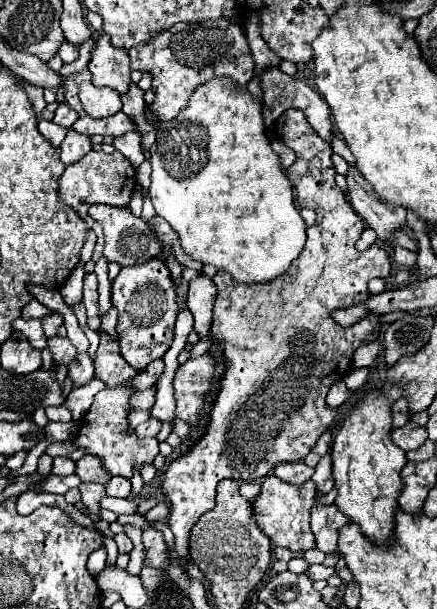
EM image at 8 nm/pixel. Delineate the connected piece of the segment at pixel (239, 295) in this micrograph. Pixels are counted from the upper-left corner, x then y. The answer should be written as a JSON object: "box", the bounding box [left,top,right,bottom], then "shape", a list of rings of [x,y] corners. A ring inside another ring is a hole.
{"box":[163,109,391,571],"shape":[[[287,109],[287,111],[277,119],[277,123],[275,123],[275,133],[277,133],[277,139],[283,141],[289,149],[293,149],[295,155],[297,155],[295,163],[287,169],[287,177],[289,177],[289,181],[293,183],[293,187],[295,187],[295,191],[297,191],[297,201],[299,201],[299,205],[313,209],[313,211],[317,213],[317,221],[315,221],[315,225],[311,225],[311,227],[307,229],[307,243],[305,243],[305,249],[303,249],[301,257],[297,257],[295,265],[289,269],[287,277],[281,277],[279,281],[271,281],[271,283],[265,283],[265,285],[243,285],[243,283],[235,283],[235,281],[231,281],[231,277],[227,277],[227,273],[223,273],[223,271],[219,271],[219,273],[213,277],[213,283],[217,285],[219,293],[217,293],[217,299],[215,299],[213,325],[211,325],[209,337],[211,337],[213,343],[217,343],[217,345],[221,347],[221,351],[223,351],[223,357],[225,357],[225,371],[223,371],[223,377],[221,377],[221,381],[219,381],[219,393],[217,393],[217,397],[215,397],[215,401],[213,401],[213,409],[211,409],[211,413],[209,413],[209,423],[207,423],[205,433],[201,435],[201,439],[199,439],[187,453],[183,453],[183,455],[179,455],[175,461],[171,461],[169,467],[167,467],[167,471],[165,471],[165,475],[163,475],[163,493],[165,493],[167,501],[169,501],[169,527],[171,527],[173,535],[175,535],[175,545],[173,545],[173,549],[167,551],[167,553],[169,553],[169,563],[175,565],[175,567],[181,567],[183,571],[185,571],[185,563],[191,561],[191,555],[189,555],[189,533],[191,533],[191,527],[199,521],[201,515],[205,515],[207,511],[211,511],[211,509],[215,507],[215,487],[217,487],[217,483],[219,483],[221,479],[233,479],[233,481],[261,479],[261,477],[265,477],[265,475],[267,475],[275,465],[279,465],[279,463],[293,463],[293,461],[305,459],[305,455],[311,451],[311,445],[315,445],[315,441],[319,439],[319,435],[329,429],[329,425],[333,423],[333,419],[335,419],[335,415],[337,415],[337,411],[339,411],[339,407],[337,407],[337,409],[335,409],[335,407],[331,409],[331,407],[325,403],[325,397],[327,397],[331,385],[333,385],[335,381],[341,381],[343,377],[347,377],[347,375],[351,373],[351,365],[349,365],[349,363],[351,363],[351,359],[353,359],[353,351],[355,351],[359,345],[363,345],[363,343],[375,341],[375,339],[379,337],[379,333],[381,333],[381,317],[383,317],[383,315],[367,313],[367,317],[359,319],[359,323],[355,323],[343,329],[339,324],[334,323],[335,321],[332,319],[331,313],[333,313],[335,309],[351,307],[351,305],[357,305],[359,301],[367,301],[367,299],[369,299],[367,281],[373,279],[373,277],[383,277],[383,279],[385,279],[385,277],[389,277],[389,273],[391,273],[391,257],[389,257],[389,253],[387,253],[385,249],[381,249],[377,243],[373,243],[367,251],[357,251],[355,243],[359,241],[359,235],[363,233],[365,223],[363,223],[363,221],[359,219],[359,215],[351,209],[351,205],[349,205],[345,193],[335,185],[335,167],[333,167],[333,163],[331,163],[331,153],[333,153],[333,151],[331,151],[331,145],[315,133],[315,129],[309,125],[305,113],[303,113],[301,109]],[[299,331],[305,331],[305,333],[311,331],[313,337],[293,337],[293,335],[299,333]]]}

